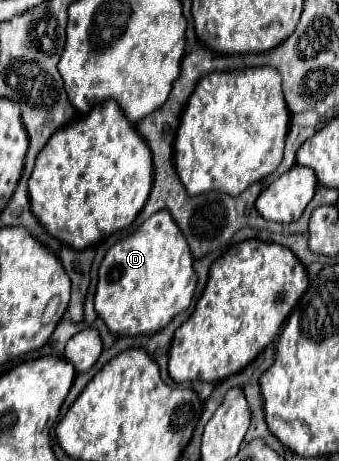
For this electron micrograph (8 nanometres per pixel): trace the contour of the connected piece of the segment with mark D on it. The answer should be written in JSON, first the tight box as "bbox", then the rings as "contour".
{"bbox":[94,211,198,335],"contour":[[[158,211],[150,219],[146,219],[134,235],[118,241],[108,249],[98,271],[94,309],[114,335],[152,335],[158,329],[166,327],[166,323],[170,323],[174,315],[186,311],[192,303],[192,295],[198,281],[192,263],[194,259],[190,255],[186,237],[174,223],[172,215],[168,211]]]}

